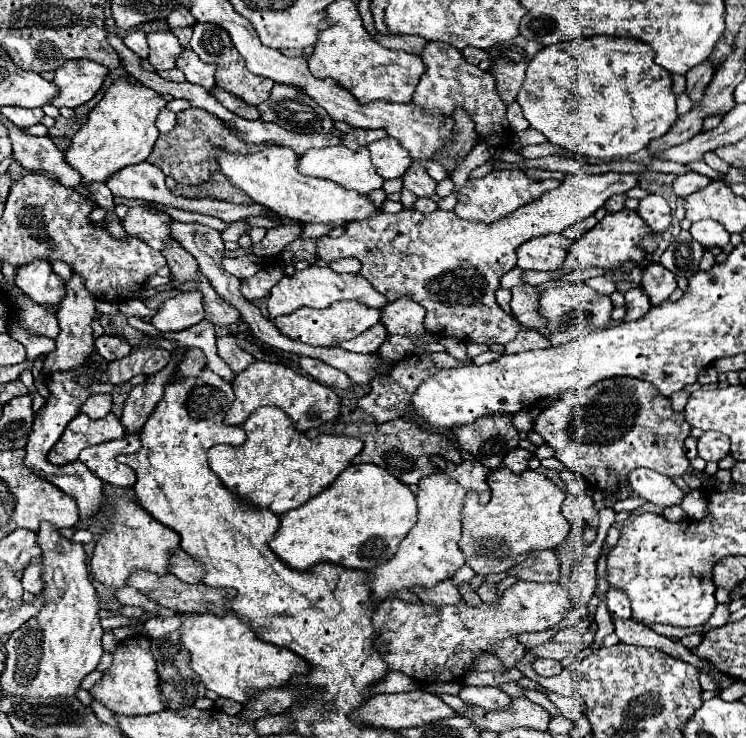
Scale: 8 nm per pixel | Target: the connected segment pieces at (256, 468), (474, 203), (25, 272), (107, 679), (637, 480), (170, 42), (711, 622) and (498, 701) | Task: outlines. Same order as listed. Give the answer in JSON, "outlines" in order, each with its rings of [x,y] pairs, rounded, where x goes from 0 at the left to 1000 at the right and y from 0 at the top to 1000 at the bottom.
{"outlines":[[[[370,551],[343,554],[340,565],[330,568],[324,581],[330,587],[327,603],[287,603],[279,611],[282,636],[303,663],[332,679],[332,684],[362,690],[367,698],[405,687],[432,663],[442,660],[485,611],[485,598],[475,592],[426,589],[413,595],[408,587],[397,584],[386,562]]],[[[697,229],[660,232],[646,243],[627,243],[625,245],[625,251],[614,259],[614,278],[609,280],[609,289],[614,289],[614,294],[619,294],[619,297],[660,302],[660,299],[686,289],[689,283],[694,283],[700,278],[708,278],[710,272],[718,272],[721,267],[727,267],[732,262],[729,251],[732,251],[732,259],[740,259],[751,251],[751,245],[745,245],[745,243],[718,245],[718,243],[710,243]]],[[[48,351],[35,362],[21,367],[21,389],[35,397],[46,411],[75,416],[88,400],[86,381],[70,367],[67,356],[59,351]]],[[[182,860],[164,869],[153,885],[153,896],[134,925],[121,934],[123,944],[145,958],[155,969],[201,969],[223,961],[223,944],[214,939],[214,917],[209,912],[209,896],[201,882],[201,866],[196,860]]],[[[850,636],[839,652],[858,668],[858,673],[885,687],[903,687],[917,676],[914,663],[898,646],[871,636]]],[[[206,42],[206,45],[198,45],[198,61],[201,61],[198,83],[201,83],[201,88],[209,96],[231,93],[239,72],[244,66],[241,56],[236,53],[236,47],[231,42]]],[[[962,817],[957,833],[954,833],[944,847],[952,850],[952,852],[960,852],[960,850],[973,847],[976,839],[979,839],[979,817]]],[[[619,931],[617,942],[619,950],[630,955],[641,955],[651,963],[670,963],[684,955],[684,944],[670,936],[668,931]]]]}

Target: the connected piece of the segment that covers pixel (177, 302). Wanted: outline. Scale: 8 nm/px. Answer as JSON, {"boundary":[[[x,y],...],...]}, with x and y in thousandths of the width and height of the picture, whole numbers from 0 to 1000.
{"boundary":[[[241,394],[239,400],[220,408],[212,424],[204,430],[204,440],[223,451],[223,449],[247,449],[273,432],[271,400],[265,394]]]}

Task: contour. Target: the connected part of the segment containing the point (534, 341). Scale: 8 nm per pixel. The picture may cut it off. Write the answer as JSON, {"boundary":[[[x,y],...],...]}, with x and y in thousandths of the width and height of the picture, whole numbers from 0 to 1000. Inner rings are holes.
{"boundary":[[[697,446],[694,454],[684,465],[678,465],[678,478],[700,478],[710,473],[735,473],[735,470],[737,470],[737,462],[721,449]]]}

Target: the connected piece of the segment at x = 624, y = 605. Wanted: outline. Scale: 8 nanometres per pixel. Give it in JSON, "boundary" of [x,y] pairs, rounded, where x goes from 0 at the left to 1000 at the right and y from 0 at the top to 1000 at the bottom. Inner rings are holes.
{"boundary":[[[818,798],[812,806],[812,817],[820,839],[845,839],[845,814],[834,801]]]}

